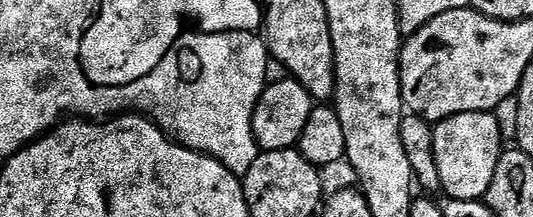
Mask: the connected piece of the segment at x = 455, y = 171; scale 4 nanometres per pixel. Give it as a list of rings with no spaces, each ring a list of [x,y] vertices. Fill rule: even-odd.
[[[495,112],[463,113],[439,122],[435,126],[434,153],[438,163],[440,188],[456,200],[478,201],[487,198],[488,188],[494,183],[500,155],[506,142],[500,138],[500,121]]]

